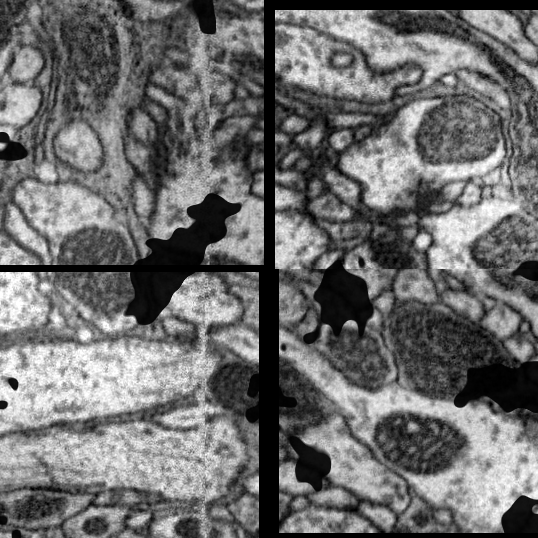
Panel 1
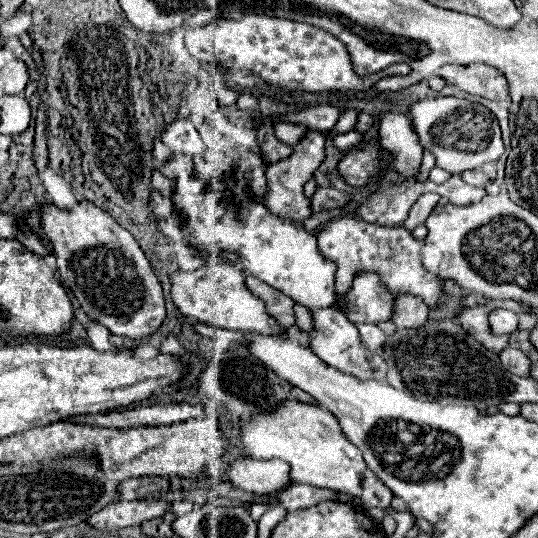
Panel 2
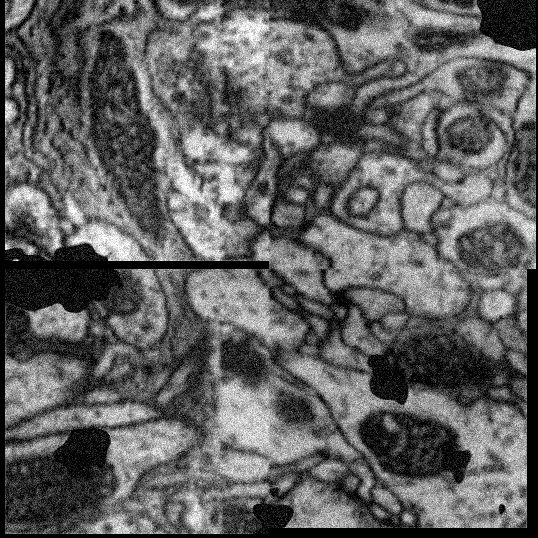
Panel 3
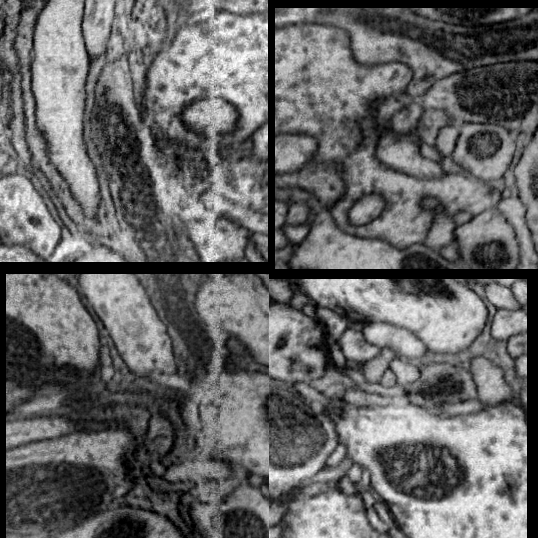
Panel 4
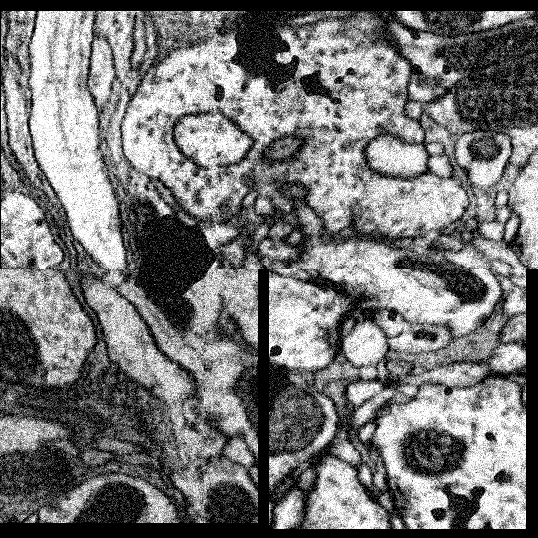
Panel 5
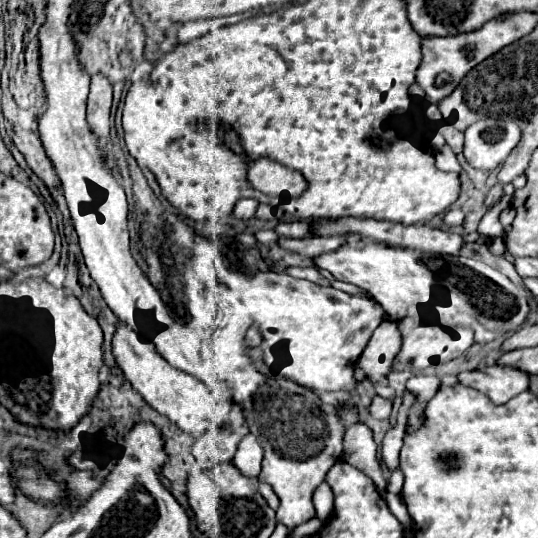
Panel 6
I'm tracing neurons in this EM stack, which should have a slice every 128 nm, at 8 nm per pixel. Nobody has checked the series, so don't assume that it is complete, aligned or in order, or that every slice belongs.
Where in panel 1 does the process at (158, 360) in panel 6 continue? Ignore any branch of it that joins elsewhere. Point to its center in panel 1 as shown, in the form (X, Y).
(94, 256)

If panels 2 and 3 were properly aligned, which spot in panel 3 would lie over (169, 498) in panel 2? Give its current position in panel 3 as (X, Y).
(174, 494)

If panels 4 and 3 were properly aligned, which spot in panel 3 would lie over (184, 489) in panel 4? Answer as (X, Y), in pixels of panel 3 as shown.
(184, 480)

